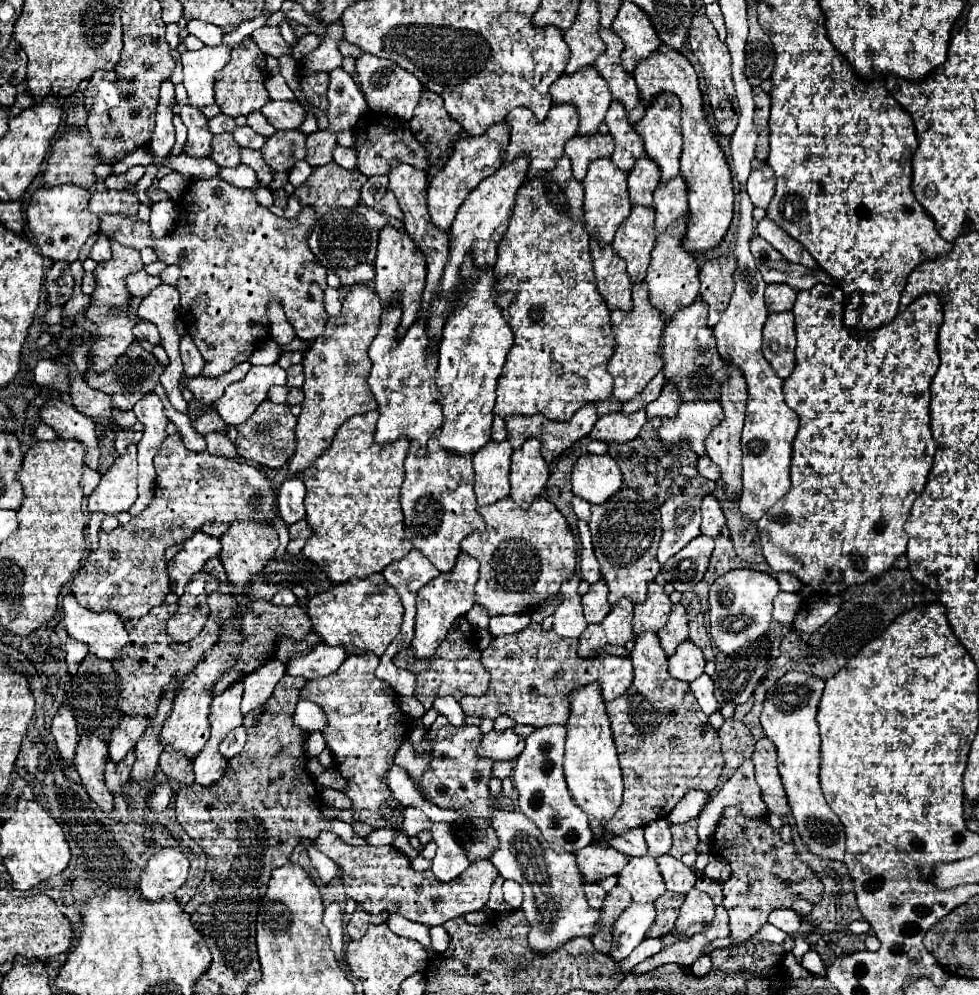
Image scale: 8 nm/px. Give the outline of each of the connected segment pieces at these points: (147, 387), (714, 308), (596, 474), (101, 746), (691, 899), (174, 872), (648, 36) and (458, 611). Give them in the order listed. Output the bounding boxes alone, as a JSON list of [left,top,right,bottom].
[[86,341,164,411],[700,255,736,327],[572,453,622,503],[74,731,114,813],[664,889,714,947],[140,847,188,901],[612,1,660,73],[412,551,478,659]]

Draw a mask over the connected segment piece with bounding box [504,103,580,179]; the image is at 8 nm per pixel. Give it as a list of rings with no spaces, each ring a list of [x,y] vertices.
[[[568,103],[562,105],[552,105],[548,111],[548,117],[544,121],[538,121],[532,111],[528,111],[526,107],[516,107],[516,111],[512,111],[506,121],[510,123],[510,145],[506,151],[504,161],[512,161],[516,155],[520,153],[528,153],[530,157],[530,169],[528,169],[528,179],[532,179],[538,171],[550,171],[556,161],[564,155],[564,145],[570,137],[576,135],[576,127],[580,127],[580,123],[576,123],[576,111],[572,111],[572,107],[568,107]]]

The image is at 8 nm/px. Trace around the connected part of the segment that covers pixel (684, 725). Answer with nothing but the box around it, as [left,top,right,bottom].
[606,631,724,835]

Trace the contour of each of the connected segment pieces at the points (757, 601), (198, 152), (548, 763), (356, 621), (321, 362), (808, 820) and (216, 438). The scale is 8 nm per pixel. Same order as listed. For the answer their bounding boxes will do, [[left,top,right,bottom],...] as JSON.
[[710,569,780,655],[172,103,212,157],[512,725,592,853],[308,573,402,657],[288,285,380,473],[760,671,846,861],[204,433,238,459]]

